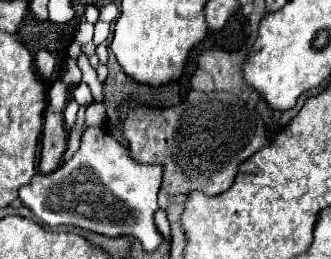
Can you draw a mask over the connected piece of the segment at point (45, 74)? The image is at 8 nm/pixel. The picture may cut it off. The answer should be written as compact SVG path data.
M39 51L35 55L35 67L37 67L39 75L45 81L49 81L53 77L53 73L55 73L55 57L49 51Z

